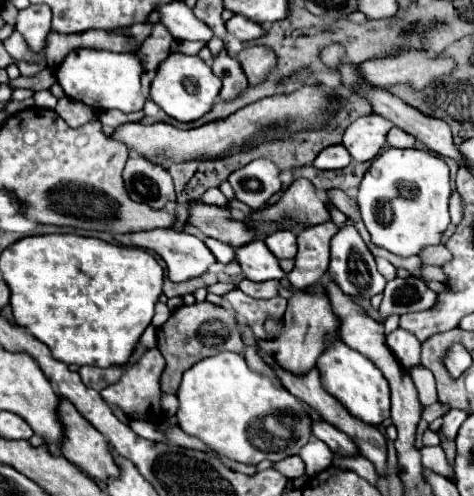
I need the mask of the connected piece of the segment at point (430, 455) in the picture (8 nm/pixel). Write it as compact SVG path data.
M440 445L438 447L422 447L420 453L422 453L422 465L424 465L424 469L434 471L434 473L446 477L446 479L454 477L454 469L448 465L446 455L444 455Z

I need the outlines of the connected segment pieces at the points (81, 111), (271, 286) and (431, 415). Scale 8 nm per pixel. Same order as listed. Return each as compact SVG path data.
M64 97L56 105L56 113L70 125L70 127L80 127L84 123L90 123L96 119L96 113L92 107L86 107L84 103L78 103L70 97Z
M242 279L238 283L238 289L244 291L250 297L256 299L268 299L268 297L276 297L278 295L278 283L274 281L266 281L266 283L254 283L250 279Z
M434 403L434 405L430 405L430 407L426 407L426 409L424 409L422 417L424 417L428 423L432 423L434 419L444 417L448 411L450 411L450 407L448 407L448 405L444 405L444 403Z

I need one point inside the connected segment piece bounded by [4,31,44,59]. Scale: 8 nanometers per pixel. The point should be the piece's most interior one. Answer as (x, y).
(16, 46)

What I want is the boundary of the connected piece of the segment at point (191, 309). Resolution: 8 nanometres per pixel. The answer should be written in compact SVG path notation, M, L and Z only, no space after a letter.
M208 301L204 303L194 303L194 305L184 305L178 311L170 315L170 319L158 329L158 349L166 359L166 369L162 373L162 391L176 395L180 387L182 373L196 365L198 361L224 353L224 351L234 351L242 353L244 343L238 333L238 323L234 311L228 311L220 305L212 305Z

